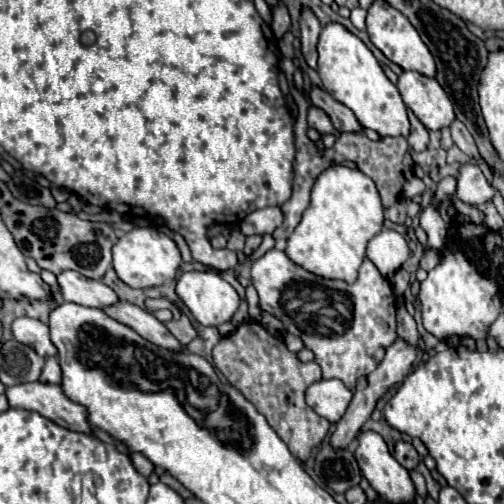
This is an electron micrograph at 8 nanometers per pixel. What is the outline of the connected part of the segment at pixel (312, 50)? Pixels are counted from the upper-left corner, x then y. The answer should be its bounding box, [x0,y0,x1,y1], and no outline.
[300,6,322,68]

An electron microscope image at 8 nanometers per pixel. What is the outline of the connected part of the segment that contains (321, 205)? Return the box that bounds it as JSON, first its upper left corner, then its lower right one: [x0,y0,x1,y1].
[286,166,384,282]

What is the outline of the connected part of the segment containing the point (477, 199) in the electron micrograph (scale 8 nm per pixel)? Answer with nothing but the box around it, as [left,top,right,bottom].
[456,164,496,206]

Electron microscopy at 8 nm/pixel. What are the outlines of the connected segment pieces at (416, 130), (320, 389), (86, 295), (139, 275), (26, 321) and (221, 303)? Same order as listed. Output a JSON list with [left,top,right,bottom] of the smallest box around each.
[[406,112,428,152],[306,380,352,424],[56,270,118,308],[112,228,182,288],[12,316,58,358],[176,272,240,326]]

